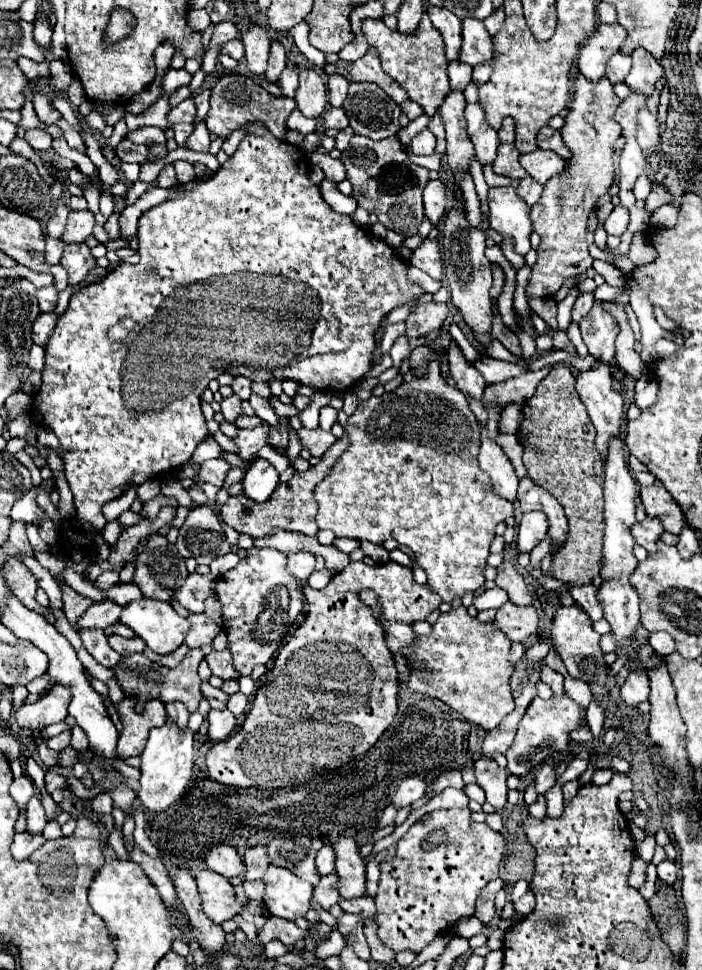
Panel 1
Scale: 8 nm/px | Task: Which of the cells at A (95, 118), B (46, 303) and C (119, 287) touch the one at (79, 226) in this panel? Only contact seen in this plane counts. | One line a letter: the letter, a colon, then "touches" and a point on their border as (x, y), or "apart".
A: apart
B: apart
C: apart

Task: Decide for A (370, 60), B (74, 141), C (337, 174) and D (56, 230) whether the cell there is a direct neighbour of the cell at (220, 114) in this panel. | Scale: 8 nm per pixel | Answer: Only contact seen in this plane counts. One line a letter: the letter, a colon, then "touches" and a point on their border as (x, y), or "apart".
A: apart
B: apart
C: apart
D: apart

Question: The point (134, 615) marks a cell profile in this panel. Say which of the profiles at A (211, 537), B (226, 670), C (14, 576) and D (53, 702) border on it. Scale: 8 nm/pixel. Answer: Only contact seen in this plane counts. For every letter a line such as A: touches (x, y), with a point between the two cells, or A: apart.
A: apart
B: apart
C: apart
D: apart

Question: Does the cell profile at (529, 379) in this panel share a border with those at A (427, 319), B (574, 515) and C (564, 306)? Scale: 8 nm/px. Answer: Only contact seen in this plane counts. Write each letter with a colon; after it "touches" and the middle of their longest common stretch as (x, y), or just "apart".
A: apart
B: touches (537, 386)
C: apart

